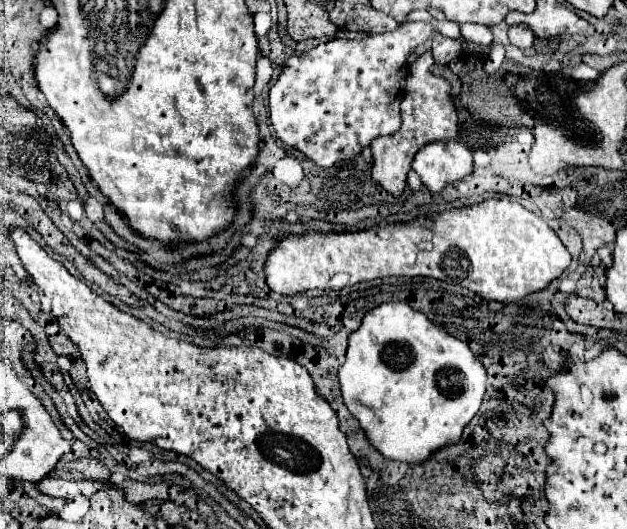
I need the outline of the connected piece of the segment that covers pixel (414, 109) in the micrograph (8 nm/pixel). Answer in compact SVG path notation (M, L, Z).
M426 52L414 64L410 64L410 74L406 78L408 94L402 102L402 130L394 136L376 138L372 148L372 182L384 188L394 198L400 198L406 188L406 178L412 168L412 160L416 152L426 146L428 142L448 142L454 140L458 134L458 114L452 98L452 86L446 78L434 74L432 68L434 60L432 54Z

